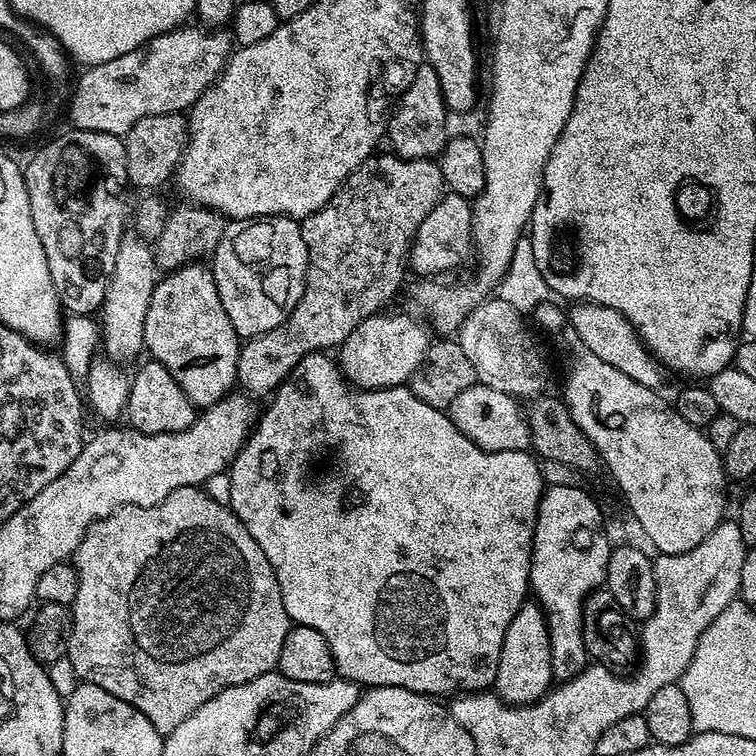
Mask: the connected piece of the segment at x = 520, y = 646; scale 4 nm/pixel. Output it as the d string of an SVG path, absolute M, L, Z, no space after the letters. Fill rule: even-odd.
M526 602L520 607L518 614L514 614L510 626L506 626L506 638L502 638L502 654L498 658L494 691L504 703L523 706L542 699L553 684L550 634L544 610L535 602Z

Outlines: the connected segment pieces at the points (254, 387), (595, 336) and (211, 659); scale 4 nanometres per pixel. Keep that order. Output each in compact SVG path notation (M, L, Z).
M373 154L368 159L362 161L344 180L343 186L333 194L330 202L326 202L326 206L322 206L314 214L310 214L299 221L302 242L306 242L306 246L308 247L308 273L306 274L306 282L302 290L302 298L294 306L294 310L288 315L286 322L282 322L282 326L278 326L261 336L253 336L243 341L236 378L239 387L244 387L241 389L247 395L253 398L261 398L260 396L265 395L264 397L267 397L269 394L275 392L284 383L287 376L296 369L298 362L302 362L304 356L309 356L311 352L324 352L325 350L335 349L348 337L350 330L354 330L354 326L361 324L368 316L377 315L381 311L380 304L388 304L395 298L396 291L399 290L400 283L404 280L408 252L412 249L412 239L416 236L418 226L422 226L422 218L426 218L426 214L430 214L430 210L434 210L434 206L440 201L440 197L445 195L446 189L444 187L444 179L442 178L442 170L436 160L407 160L395 154L387 154L388 156L380 155Z
M576 302L571 306L573 307L572 312L570 308L571 331L576 331L579 343L586 350L590 350L590 354L602 358L602 362L608 363L609 366L614 366L614 370L622 370L626 378L634 378L634 382L640 383L641 386L663 389L665 369L649 352L647 345L641 342L636 327L618 309L591 302Z
M182 486L162 498L162 502L158 502L153 508L131 504L90 525L82 542L76 547L74 563L78 574L78 592L74 594L74 602L70 605L66 660L72 663L72 672L77 676L75 679L86 684L102 686L102 690L114 694L114 698L130 702L130 706L142 710L142 714L146 714L146 718L154 722L154 730L162 734L172 732L181 722L186 722L186 718L190 718L190 714L194 714L194 710L198 710L202 702L214 698L214 694L230 686L250 682L273 671L280 663L282 642L288 633L290 621L274 570L266 554L262 554L262 546L258 546L258 542L250 538L250 530L242 526L231 507L214 502L214 498L210 498L210 494L203 487Z

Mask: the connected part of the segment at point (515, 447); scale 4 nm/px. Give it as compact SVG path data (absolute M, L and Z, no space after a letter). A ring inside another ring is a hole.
M474 383L470 386L470 390L462 390L462 394L458 394L458 398L454 398L454 402L450 402L450 406L446 410L448 417L454 422L454 426L458 426L458 430L462 430L462 434L466 434L466 438L470 438L470 442L474 442L482 450L487 452L526 452L531 449L532 435L530 434L530 424L525 409L520 409L521 401L510 393L503 393L500 390L491 389L490 386Z

